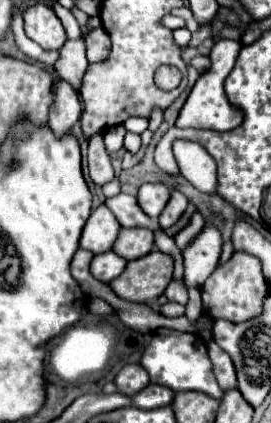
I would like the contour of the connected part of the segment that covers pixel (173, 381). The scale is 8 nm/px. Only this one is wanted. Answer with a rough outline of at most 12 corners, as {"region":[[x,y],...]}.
{"region":[[157,330],[141,366],[173,392],[217,400],[207,342],[197,334]]}

